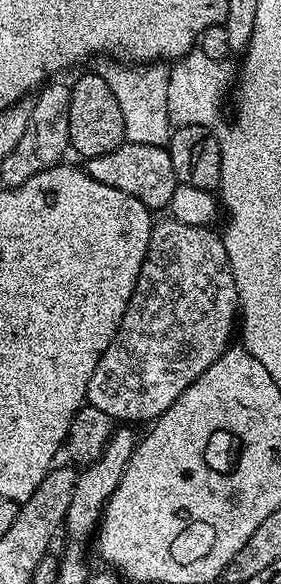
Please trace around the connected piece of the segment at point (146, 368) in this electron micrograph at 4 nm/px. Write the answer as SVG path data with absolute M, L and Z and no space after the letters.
M166 216L163 217L163 222L155 221L150 228L150 239L148 240L148 252L146 253L146 259L144 260L144 264L140 268L140 276L136 280L136 288L132 292L132 300L128 300L128 308L124 312L124 316L120 320L120 328L116 332L116 336L110 341L108 344L108 348L104 352L104 356L100 356L100 360L96 364L96 372L92 372L92 380L88 380L88 388L86 389L86 402L89 405L95 406L102 412L106 412L108 416L113 418L113 420L117 420L119 423L122 424L139 424L138 422L146 422L149 423L151 420L158 418L165 410L168 408L172 408L172 404L176 404L176 400L179 396L184 392L184 388L188 388L190 385L198 379L200 375L209 366L212 364L216 364L216 360L224 351L231 345L232 339L230 337L235 337L236 334L236 323L239 321L240 318L240 307L238 305L238 293L236 292L236 280L232 276L232 268L230 267L230 261L228 260L228 252L224 248L224 244L222 243L222 234L216 232L213 234L213 229L210 226L193 226L192 224L184 224L180 220L176 220L175 218Z

